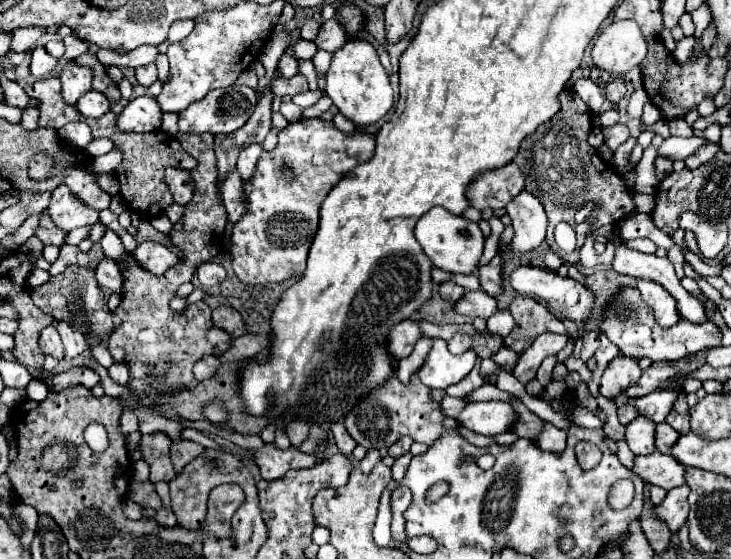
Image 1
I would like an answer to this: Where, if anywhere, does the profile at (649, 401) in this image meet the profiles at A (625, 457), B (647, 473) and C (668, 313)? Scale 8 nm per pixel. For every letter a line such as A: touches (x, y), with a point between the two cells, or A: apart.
A: apart
B: apart
C: apart

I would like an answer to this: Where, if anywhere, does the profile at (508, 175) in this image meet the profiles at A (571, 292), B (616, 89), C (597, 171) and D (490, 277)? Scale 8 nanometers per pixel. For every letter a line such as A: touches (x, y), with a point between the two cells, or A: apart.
A: apart
B: apart
C: touches (521, 172)
D: apart

